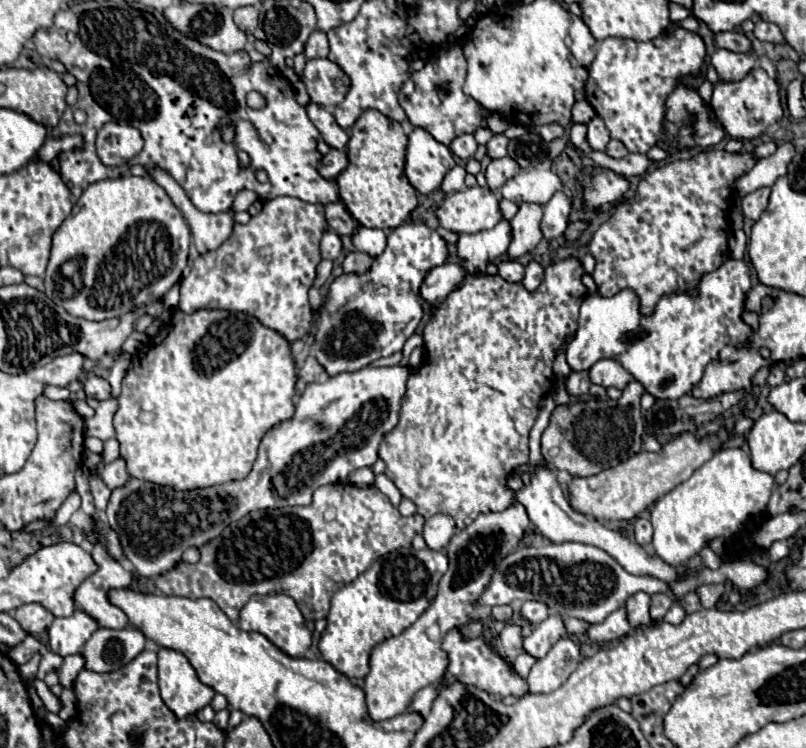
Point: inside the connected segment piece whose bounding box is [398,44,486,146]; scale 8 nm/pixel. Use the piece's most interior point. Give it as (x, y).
(432, 98)

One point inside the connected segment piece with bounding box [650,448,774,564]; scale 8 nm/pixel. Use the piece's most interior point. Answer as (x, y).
(715, 501)

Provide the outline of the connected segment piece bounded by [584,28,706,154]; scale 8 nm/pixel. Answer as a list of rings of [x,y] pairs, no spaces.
[[[682,28],[650,42],[606,38],[598,42],[598,54],[584,86],[586,100],[604,120],[614,140],[620,140],[628,152],[646,154],[660,140],[664,100],[682,76],[700,72],[704,56],[706,48],[702,38]]]

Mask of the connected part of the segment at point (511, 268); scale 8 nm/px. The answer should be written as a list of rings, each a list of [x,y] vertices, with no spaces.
[[[502,260],[498,264],[498,274],[508,282],[520,282],[524,278],[524,266],[518,260]]]

